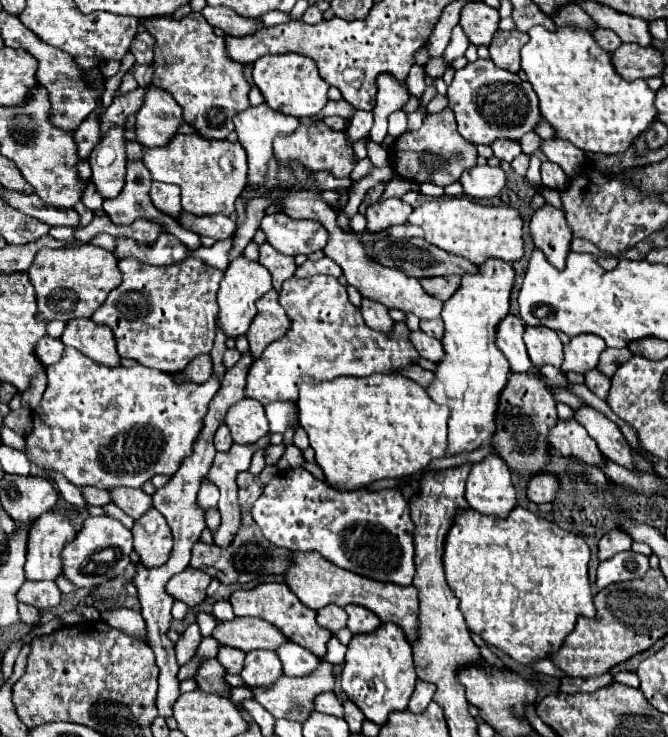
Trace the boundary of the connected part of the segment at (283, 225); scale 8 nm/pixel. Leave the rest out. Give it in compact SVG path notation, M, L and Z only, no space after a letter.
M283 212L265 214L261 228L267 240L281 254L297 256L323 250L329 242L329 232L317 220L295 220Z

